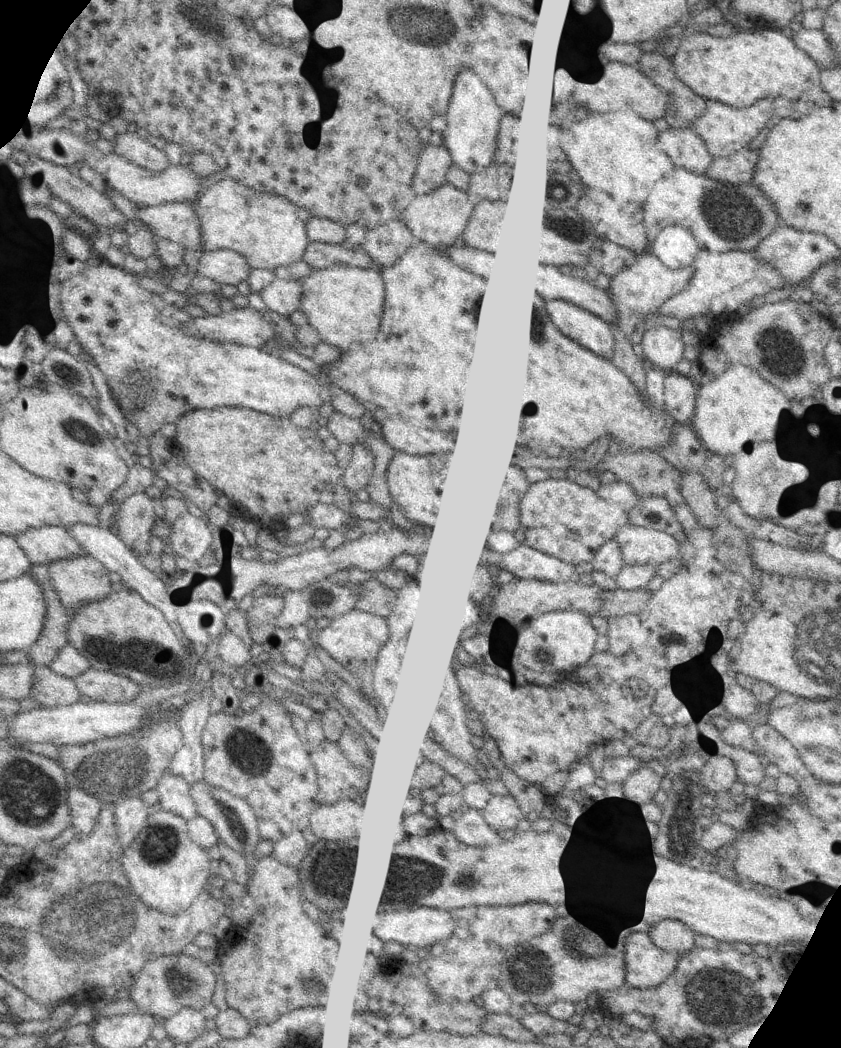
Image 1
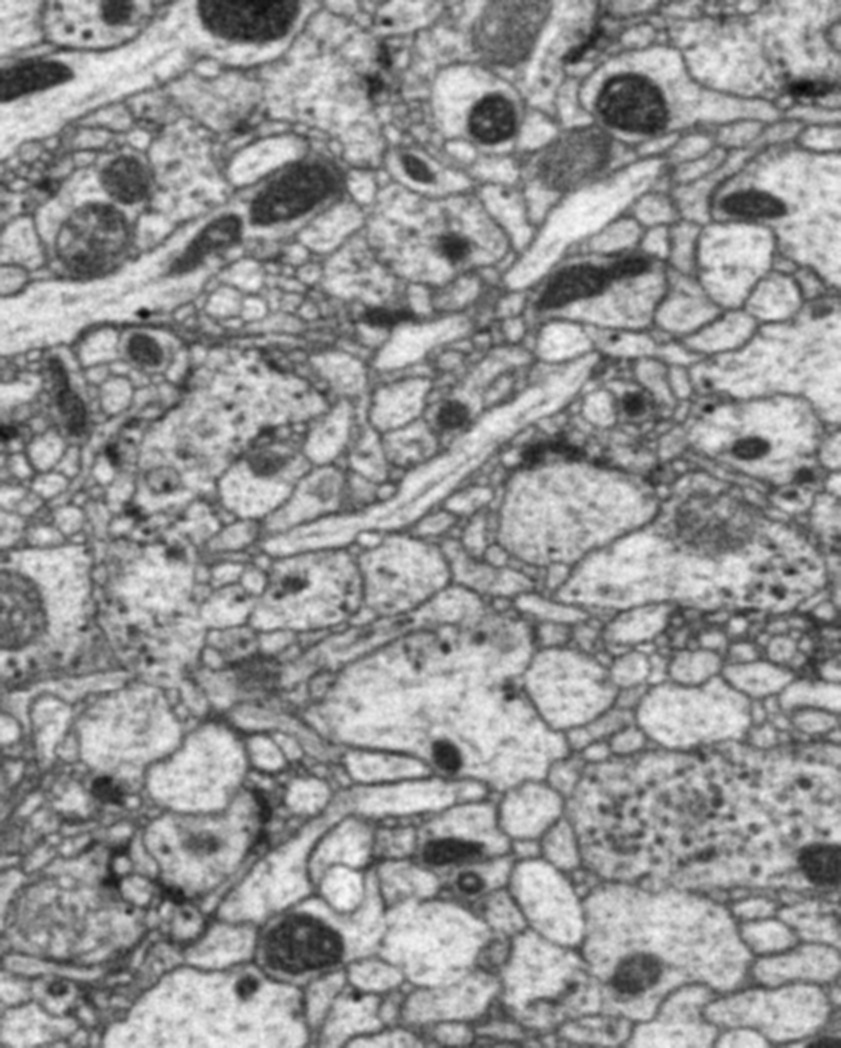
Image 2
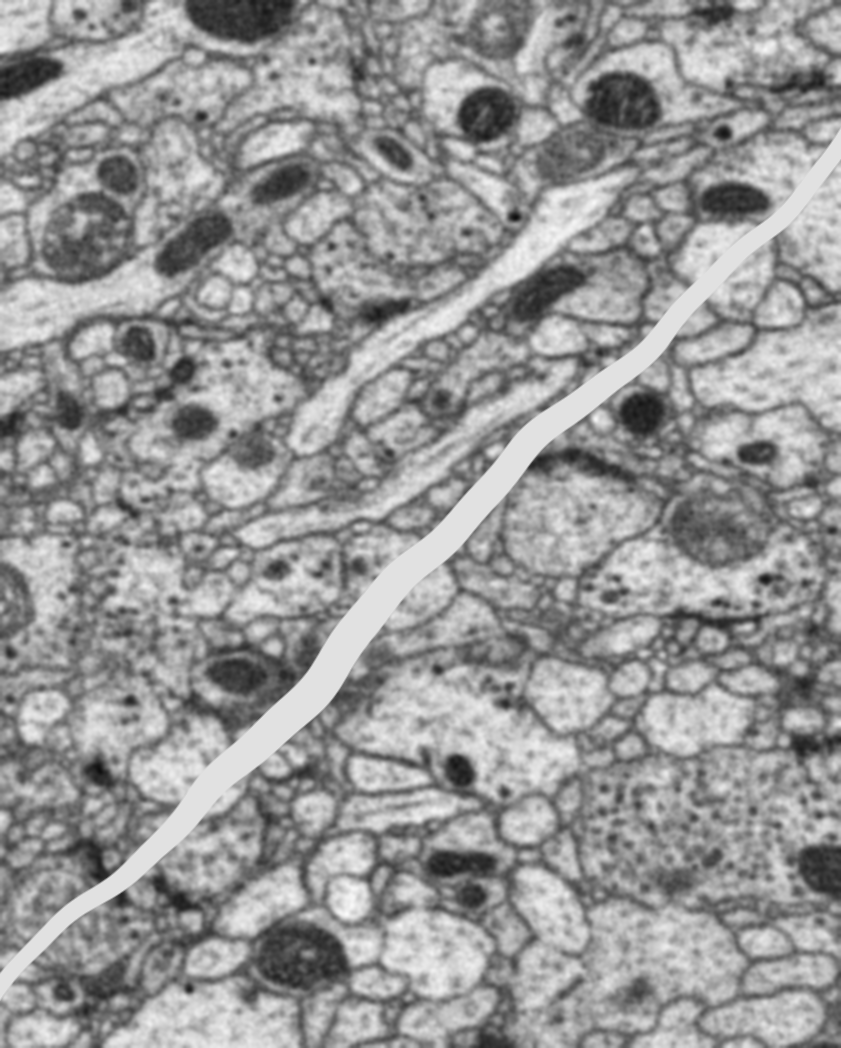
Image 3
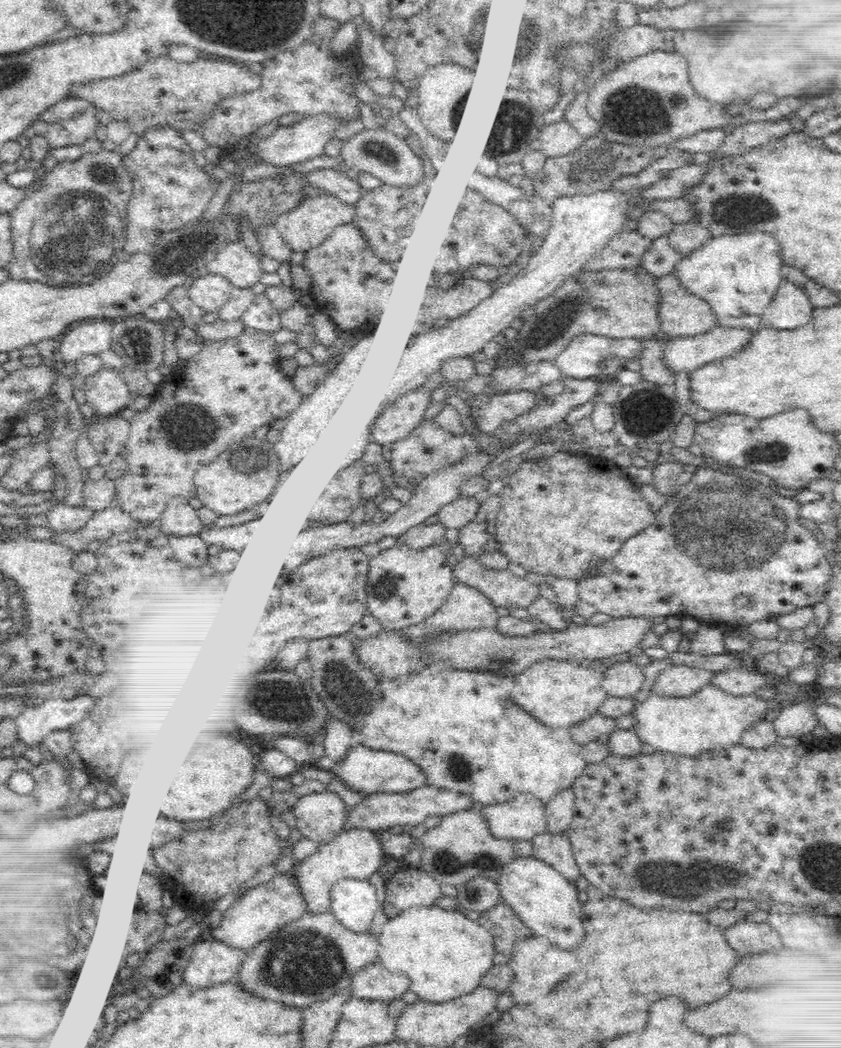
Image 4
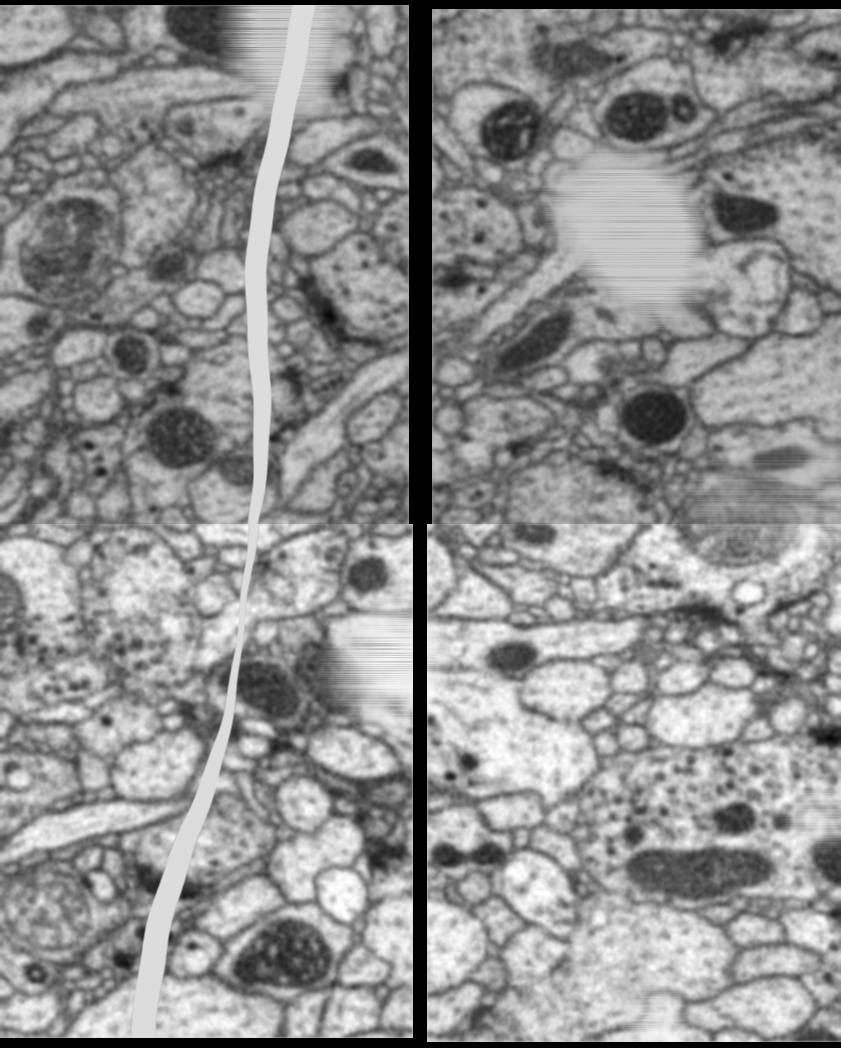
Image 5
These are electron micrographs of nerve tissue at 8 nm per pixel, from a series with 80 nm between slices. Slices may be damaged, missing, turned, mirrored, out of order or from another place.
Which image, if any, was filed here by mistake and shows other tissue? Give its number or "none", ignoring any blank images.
none

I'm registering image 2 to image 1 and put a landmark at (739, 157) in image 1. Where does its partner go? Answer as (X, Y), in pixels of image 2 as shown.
(329, 994)

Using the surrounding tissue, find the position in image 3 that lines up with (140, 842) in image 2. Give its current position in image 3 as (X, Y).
(132, 834)

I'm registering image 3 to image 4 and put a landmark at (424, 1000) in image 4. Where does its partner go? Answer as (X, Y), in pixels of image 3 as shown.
(418, 1002)

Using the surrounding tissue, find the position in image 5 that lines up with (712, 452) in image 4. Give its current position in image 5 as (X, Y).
(723, 456)

